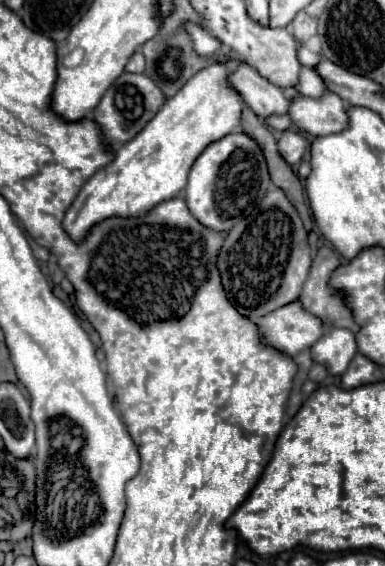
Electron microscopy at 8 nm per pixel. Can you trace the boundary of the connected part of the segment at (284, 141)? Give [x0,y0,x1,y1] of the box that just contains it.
[278,130,310,166]

